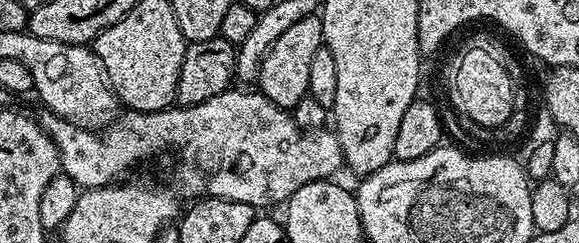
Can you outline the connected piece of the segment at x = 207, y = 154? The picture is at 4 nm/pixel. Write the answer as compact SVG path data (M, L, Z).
M229 87L224 92L214 95L214 99L206 99L202 103L194 103L193 105L177 104L175 107L169 107L162 111L154 111L153 113L134 113L124 111L113 120L112 124L107 126L103 131L93 131L83 129L69 121L61 121L58 115L47 111L39 114L38 120L40 128L47 133L48 137L56 145L56 150L60 152L60 167L65 175L70 179L74 179L74 183L80 186L81 190L93 189L94 187L102 187L110 185L121 180L120 177L127 171L131 165L136 165L139 161L144 161L147 157L152 157L155 153L160 153L163 149L173 149L176 152L176 177L180 180L180 185L188 193L197 193L197 198L203 199L206 197L221 197L222 199L230 199L238 203L246 203L253 207L261 207L260 205L276 205L284 203L289 197L294 195L303 184L308 184L311 181L326 181L335 178L336 172L339 169L345 168L344 156L342 155L342 147L338 143L335 132L331 128L321 127L319 129L309 129L307 131L297 127L296 121L287 109L280 109L274 103L270 103L270 99L266 99L264 94L259 91L253 93L243 93L242 90L236 89L240 87Z

